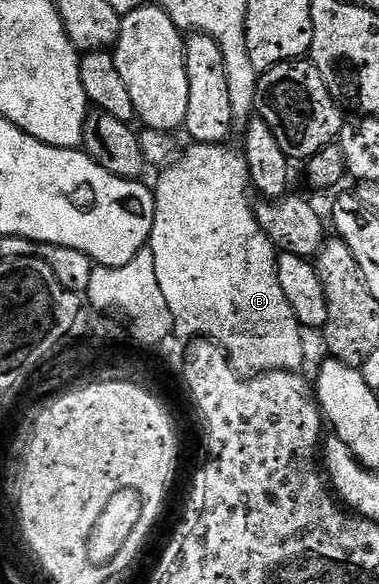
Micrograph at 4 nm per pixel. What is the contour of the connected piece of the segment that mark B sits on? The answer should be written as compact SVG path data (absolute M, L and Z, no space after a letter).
M192 142L190 144L191 148L187 152L180 154L178 158L174 160L170 165L162 168L158 172L159 180L153 183L153 190L155 193L155 216L153 217L153 229L151 230L151 242L149 244L151 252L153 253L153 262L157 264L157 285L161 285L161 294L165 296L165 302L169 305L169 313L173 313L175 318L175 330L174 334L184 335L187 341L194 340L196 337L202 337L204 339L211 340L212 343L219 344L224 351L227 352L231 364L234 365L235 370L240 373L262 373L265 371L293 371L298 372L300 370L299 366L303 363L303 335L305 335L304 328L299 326L297 317L293 313L293 305L289 305L289 300L285 298L285 292L281 289L281 281L277 281L277 265L275 264L277 258L277 252L275 246L269 241L269 237L261 229L261 225L257 221L255 216L255 209L252 200L247 200L247 191L249 195L249 188L251 187L251 178L249 177L249 169L247 168L247 163L243 160L243 152L238 146L227 147L226 142L222 143L196 143Z

